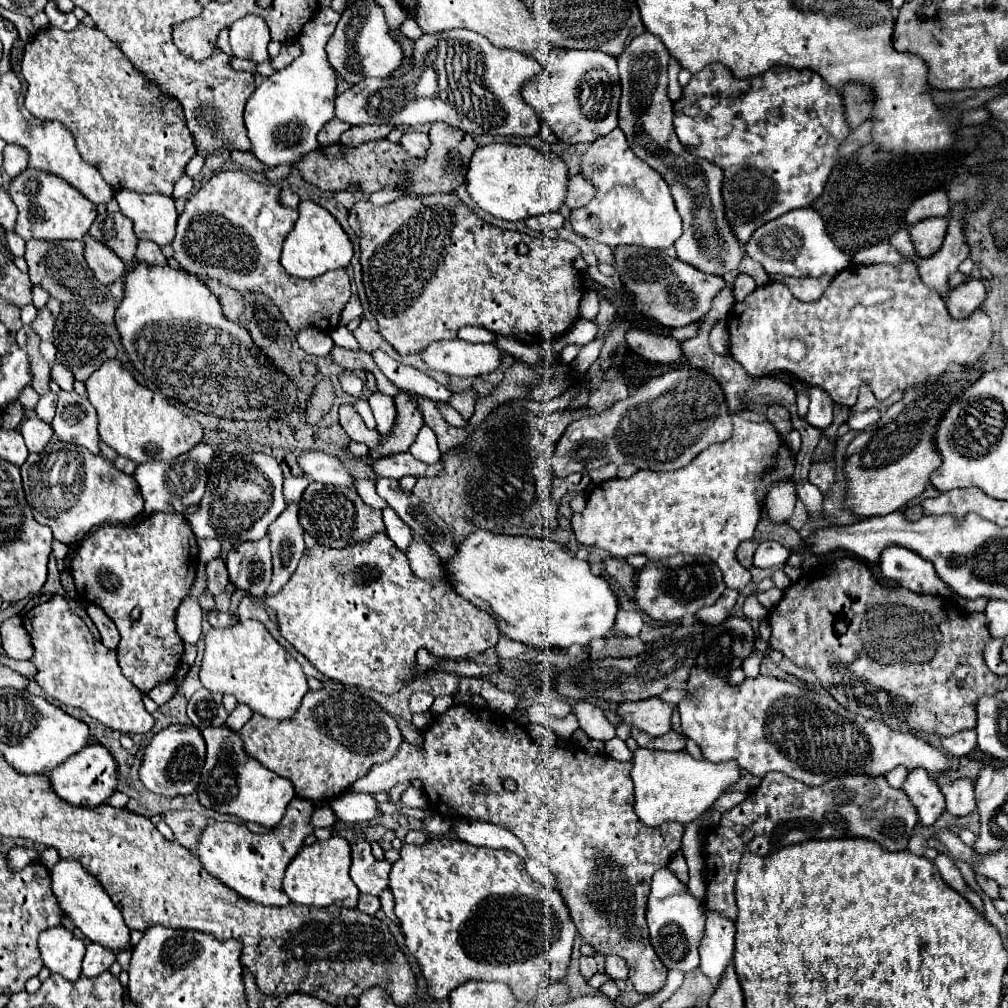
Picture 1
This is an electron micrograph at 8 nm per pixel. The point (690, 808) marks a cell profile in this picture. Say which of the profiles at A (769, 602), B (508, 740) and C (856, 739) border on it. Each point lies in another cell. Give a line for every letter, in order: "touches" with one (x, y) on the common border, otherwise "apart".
A: apart
B: touches (634, 805)
C: touches (723, 761)

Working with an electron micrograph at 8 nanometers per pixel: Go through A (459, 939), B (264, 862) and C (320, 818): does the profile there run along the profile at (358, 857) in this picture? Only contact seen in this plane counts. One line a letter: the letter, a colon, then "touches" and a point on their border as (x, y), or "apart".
A: touches (388, 875)
B: apart
C: apart

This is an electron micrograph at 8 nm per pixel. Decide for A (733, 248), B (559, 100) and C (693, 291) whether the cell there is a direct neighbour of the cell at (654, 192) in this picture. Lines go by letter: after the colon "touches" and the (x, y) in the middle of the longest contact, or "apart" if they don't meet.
A: touches (660, 175)
B: touches (603, 135)
C: touches (638, 245)

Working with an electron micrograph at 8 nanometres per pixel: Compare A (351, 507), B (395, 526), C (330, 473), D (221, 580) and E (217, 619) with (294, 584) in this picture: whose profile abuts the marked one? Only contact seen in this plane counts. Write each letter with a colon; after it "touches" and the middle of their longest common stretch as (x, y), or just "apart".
A: touches (350, 545)
B: touches (394, 543)
C: apart
D: apart
E: apart

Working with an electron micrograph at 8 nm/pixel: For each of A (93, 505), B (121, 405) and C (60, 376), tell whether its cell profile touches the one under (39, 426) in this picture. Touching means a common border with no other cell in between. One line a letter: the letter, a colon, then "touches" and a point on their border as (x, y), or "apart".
A: touches (43, 449)
B: apart
C: apart

